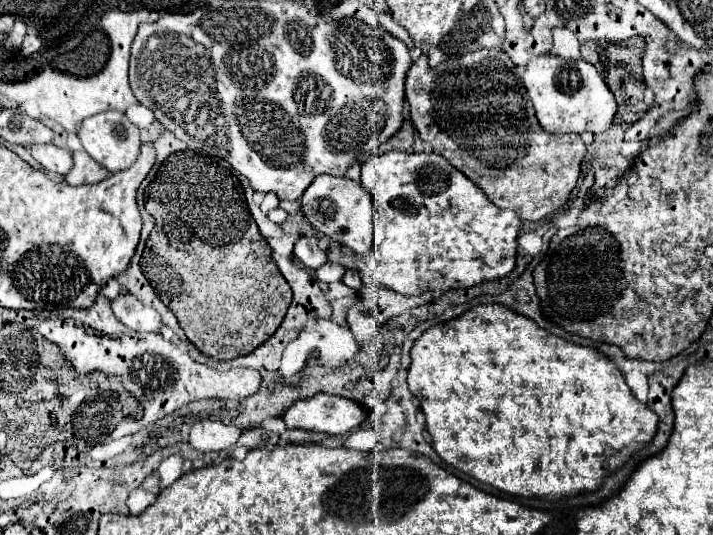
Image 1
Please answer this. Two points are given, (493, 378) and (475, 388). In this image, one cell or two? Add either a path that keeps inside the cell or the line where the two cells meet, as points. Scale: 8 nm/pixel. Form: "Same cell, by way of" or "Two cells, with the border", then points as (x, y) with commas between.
Same cell, by way of (488, 383)

